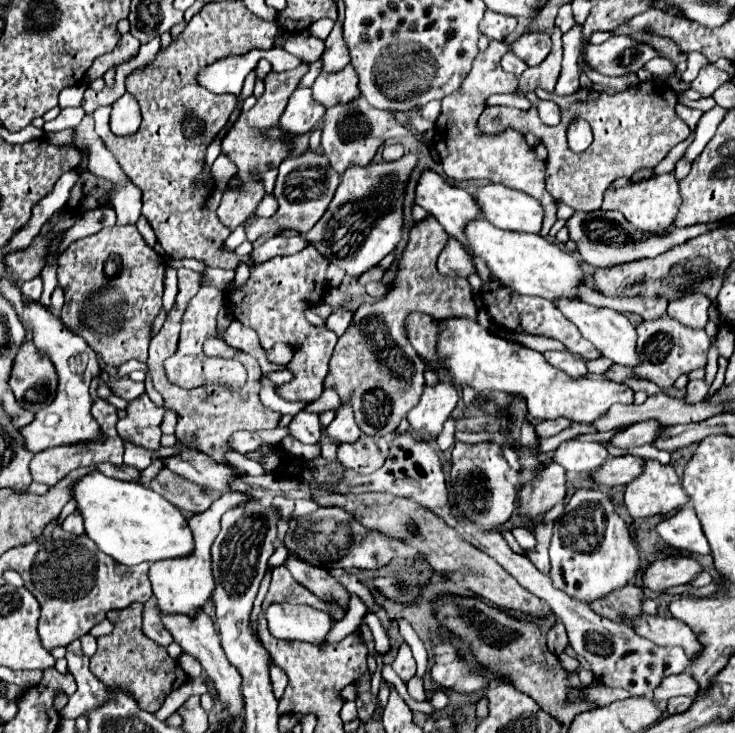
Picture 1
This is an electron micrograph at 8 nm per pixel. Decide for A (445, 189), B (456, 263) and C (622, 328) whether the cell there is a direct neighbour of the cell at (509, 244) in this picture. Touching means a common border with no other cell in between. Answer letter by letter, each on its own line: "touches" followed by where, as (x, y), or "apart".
A: touches (465, 225)
B: touches (469, 251)
C: touches (566, 298)

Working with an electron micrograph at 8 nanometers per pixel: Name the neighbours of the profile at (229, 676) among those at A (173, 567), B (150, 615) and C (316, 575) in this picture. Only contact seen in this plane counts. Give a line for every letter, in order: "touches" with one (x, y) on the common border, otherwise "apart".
A: touches (180, 614)
B: touches (164, 627)
C: apart

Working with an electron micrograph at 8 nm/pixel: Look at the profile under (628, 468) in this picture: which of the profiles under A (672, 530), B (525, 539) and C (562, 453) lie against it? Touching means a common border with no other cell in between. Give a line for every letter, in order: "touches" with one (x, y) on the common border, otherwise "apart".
A: apart
B: apart
C: touches (601, 465)

